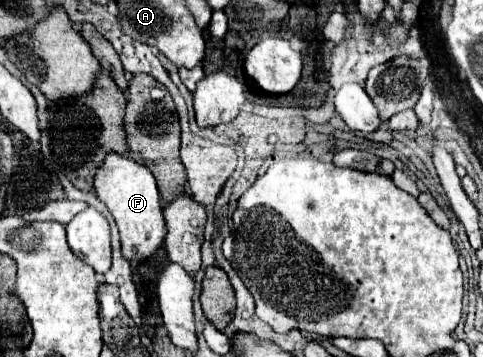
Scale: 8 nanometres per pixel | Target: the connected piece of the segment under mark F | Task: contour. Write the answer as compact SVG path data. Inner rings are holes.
M118 153L106 155L104 165L94 177L94 189L98 199L112 213L122 241L122 257L126 261L146 261L152 257L166 237L164 215L162 215L162 197L156 187L154 175L136 161L120 157Z

